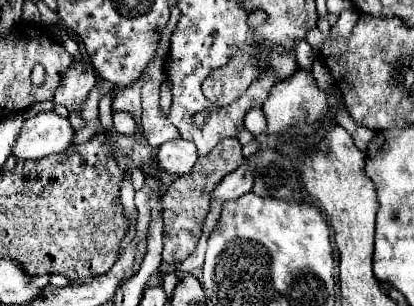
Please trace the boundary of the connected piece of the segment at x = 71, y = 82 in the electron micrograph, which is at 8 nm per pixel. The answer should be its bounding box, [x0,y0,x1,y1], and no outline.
[53,61,95,131]

